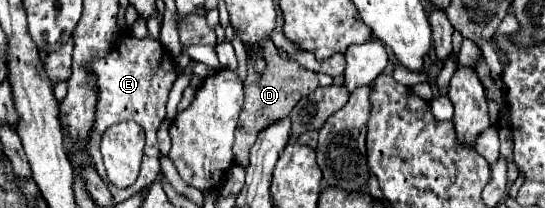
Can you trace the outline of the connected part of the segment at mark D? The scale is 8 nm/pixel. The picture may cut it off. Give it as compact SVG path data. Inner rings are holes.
M265 39L261 41L261 55L267 63L267 69L263 71L263 75L257 75L255 65L251 55L247 53L247 77L245 77L245 103L239 115L239 125L235 131L235 143L233 143L233 161L239 163L241 167L249 165L249 149L253 147L257 135L267 129L269 125L285 119L289 115L289 111L297 105L299 99L307 97L309 93L313 93L319 87L317 81L317 73L301 67L295 61L287 61L283 57L277 55L275 45Z

